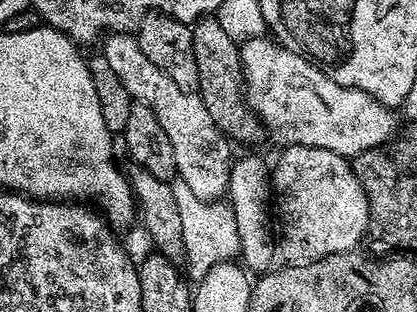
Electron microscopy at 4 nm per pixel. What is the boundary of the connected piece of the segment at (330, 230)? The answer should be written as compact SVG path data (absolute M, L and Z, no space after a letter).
M287 145L280 150L281 154L277 157L277 162L271 165L271 205L275 210L275 257L282 266L294 265L295 267L307 267L307 263L315 263L327 259L331 255L340 253L351 253L358 248L357 245L369 231L369 204L367 195L355 175L350 158L340 157L335 151L327 151L319 147L307 147L306 145Z

